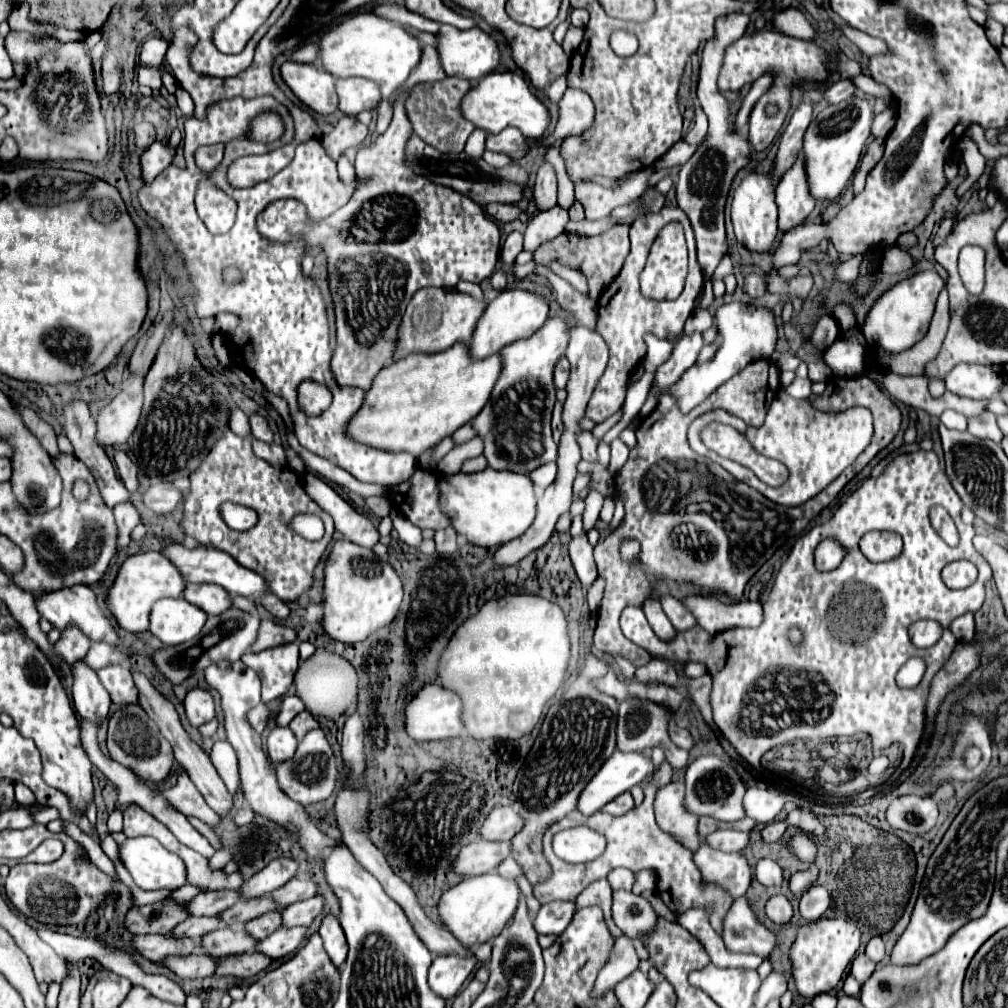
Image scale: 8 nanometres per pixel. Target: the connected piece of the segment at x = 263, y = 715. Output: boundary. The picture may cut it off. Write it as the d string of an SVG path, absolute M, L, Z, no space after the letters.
M260 703L260 707L254 707L248 715L246 715L246 721L250 723L250 727L254 731L264 731L266 727L266 721L268 721L268 707L264 703Z

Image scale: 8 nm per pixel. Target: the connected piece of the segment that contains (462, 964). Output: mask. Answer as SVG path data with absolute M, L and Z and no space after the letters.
M468 949L468 955L438 955L432 961L428 983L434 993L444 999L454 997L468 975L476 969L478 959L474 949Z

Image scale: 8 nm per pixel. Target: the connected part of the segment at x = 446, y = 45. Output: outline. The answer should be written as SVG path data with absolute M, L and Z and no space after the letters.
M440 25L440 33L438 33L440 45L438 45L438 53L444 65L444 71L450 77L460 77L460 79L468 79L468 81L478 81L482 77L486 77L488 73L492 73L498 65L500 65L500 47L494 41L494 37L478 27L460 31L452 25Z

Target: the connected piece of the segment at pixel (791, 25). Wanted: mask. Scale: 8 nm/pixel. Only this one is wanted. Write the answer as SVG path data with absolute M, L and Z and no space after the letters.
M786 9L782 13L778 13L774 17L774 25L792 37L800 37L800 39L812 39L814 37L814 29L810 27L810 23L804 19L804 15L798 9Z

